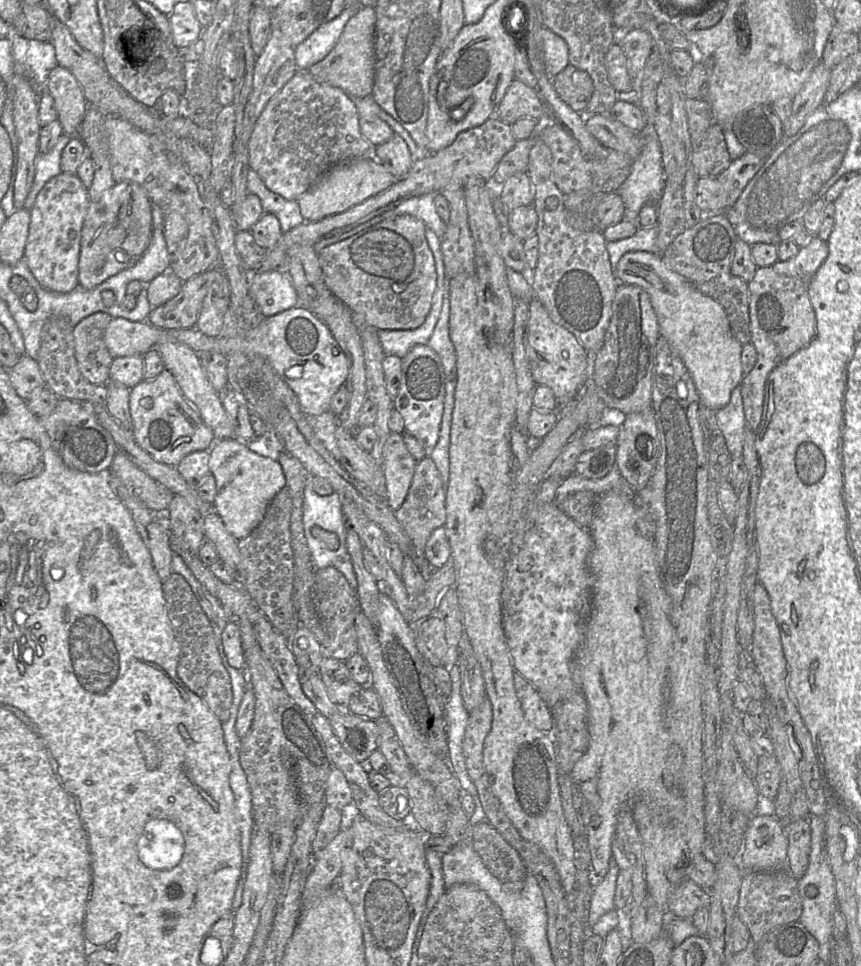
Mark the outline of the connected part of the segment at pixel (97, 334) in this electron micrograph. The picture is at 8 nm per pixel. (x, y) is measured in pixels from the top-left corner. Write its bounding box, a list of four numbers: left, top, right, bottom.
[73,312,113,384]

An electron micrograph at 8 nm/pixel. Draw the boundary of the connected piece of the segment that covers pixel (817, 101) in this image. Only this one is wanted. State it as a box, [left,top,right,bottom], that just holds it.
[783,62,831,137]

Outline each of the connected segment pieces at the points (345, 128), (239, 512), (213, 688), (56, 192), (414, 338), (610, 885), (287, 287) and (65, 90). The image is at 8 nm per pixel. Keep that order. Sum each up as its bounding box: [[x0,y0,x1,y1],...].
[[249,69,373,200],[208,439,286,541],[163,573,232,722],[22,172,89,293],[377,284,444,359],[587,858,619,928],[249,271,299,318],[44,65,90,136]]

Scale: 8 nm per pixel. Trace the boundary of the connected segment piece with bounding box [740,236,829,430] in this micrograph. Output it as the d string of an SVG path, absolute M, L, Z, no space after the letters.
M812 236L808 245L800 248L798 254L787 260L778 260L771 266L757 267L754 278L748 283L749 316L751 324L751 344L757 351L757 361L753 369L743 376L740 387L746 425L756 430L762 420L765 385L769 374L785 360L806 347L816 334L816 315L809 298L809 286L817 270L829 254L827 242L818 236Z

